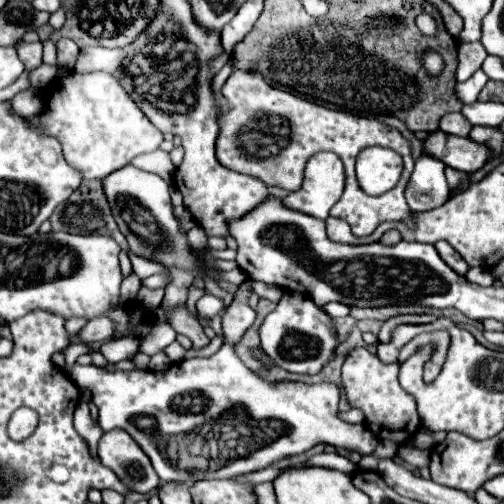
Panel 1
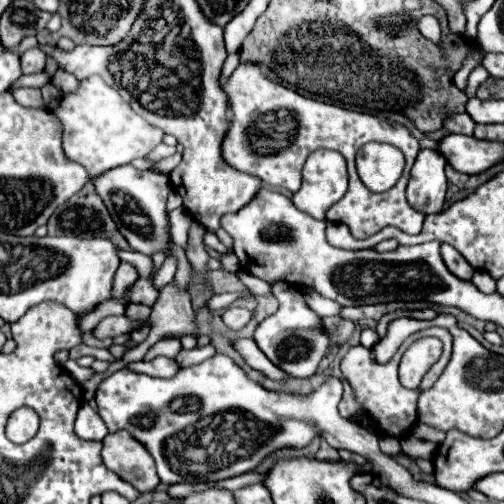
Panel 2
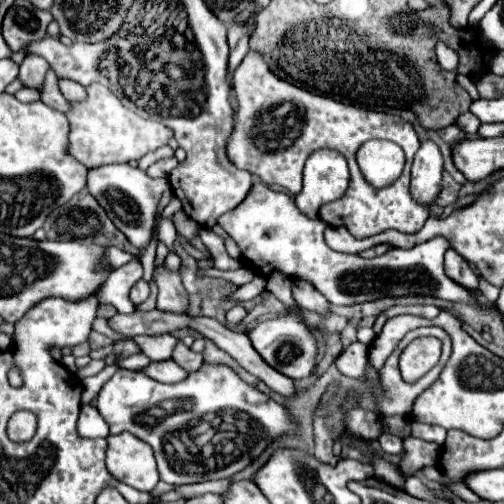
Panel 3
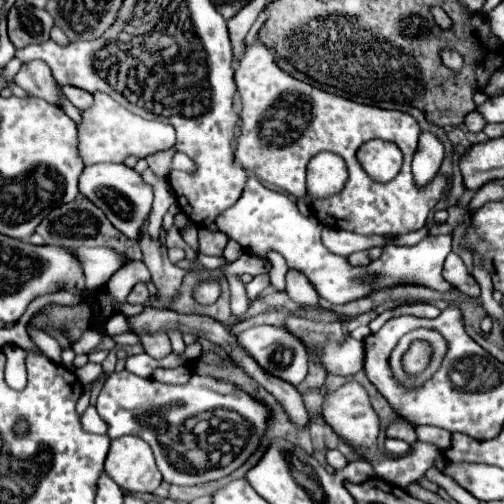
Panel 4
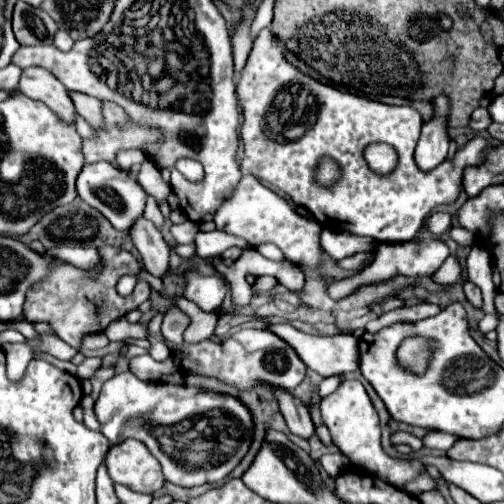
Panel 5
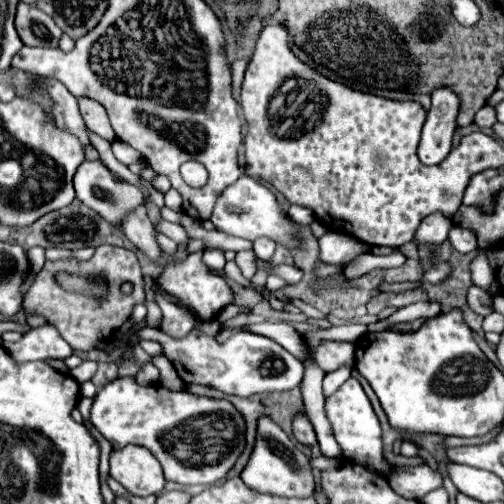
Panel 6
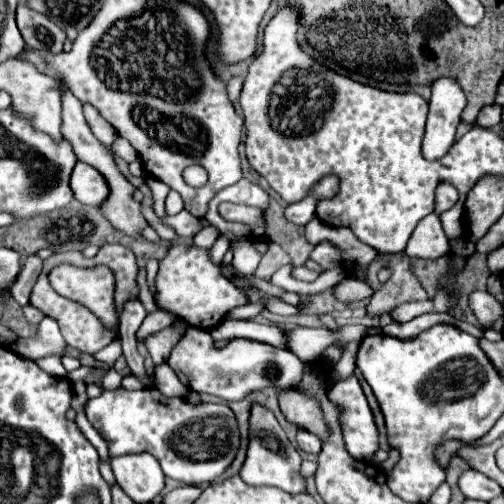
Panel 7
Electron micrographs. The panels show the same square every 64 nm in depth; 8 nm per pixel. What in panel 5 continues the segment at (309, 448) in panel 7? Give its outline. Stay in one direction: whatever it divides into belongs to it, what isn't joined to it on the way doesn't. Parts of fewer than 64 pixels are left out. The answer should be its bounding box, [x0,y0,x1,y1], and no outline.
[274,388,314,438]

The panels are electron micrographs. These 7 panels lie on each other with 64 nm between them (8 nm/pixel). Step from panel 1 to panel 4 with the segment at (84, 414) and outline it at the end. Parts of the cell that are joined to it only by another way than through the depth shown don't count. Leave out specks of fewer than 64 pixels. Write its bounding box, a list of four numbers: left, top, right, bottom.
[82,404,106,434]

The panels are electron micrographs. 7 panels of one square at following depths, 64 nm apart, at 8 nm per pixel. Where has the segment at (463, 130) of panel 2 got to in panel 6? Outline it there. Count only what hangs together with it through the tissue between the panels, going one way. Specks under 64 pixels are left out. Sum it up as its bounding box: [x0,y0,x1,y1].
[474,106,496,128]

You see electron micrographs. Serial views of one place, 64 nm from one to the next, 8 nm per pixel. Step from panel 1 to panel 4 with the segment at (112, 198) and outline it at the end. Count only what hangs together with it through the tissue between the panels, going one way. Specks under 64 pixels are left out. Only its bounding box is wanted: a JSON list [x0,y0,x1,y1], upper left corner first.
[78,164,152,240]

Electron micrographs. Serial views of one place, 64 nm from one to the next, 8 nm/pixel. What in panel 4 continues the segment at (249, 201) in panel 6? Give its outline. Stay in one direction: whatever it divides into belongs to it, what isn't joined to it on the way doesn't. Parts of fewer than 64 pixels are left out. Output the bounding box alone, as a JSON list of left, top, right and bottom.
[216,174,452,304]

